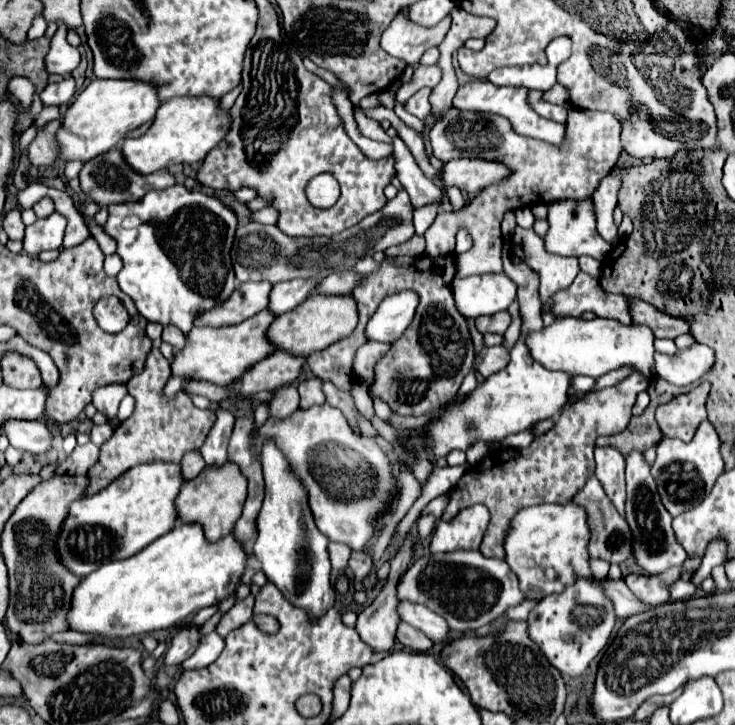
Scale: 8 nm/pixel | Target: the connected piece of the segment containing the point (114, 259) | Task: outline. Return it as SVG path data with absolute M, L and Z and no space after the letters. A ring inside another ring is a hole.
M112 254L112 256L106 256L106 262L104 262L104 270L110 274L110 276L116 276L120 270L122 270L122 260L118 254Z

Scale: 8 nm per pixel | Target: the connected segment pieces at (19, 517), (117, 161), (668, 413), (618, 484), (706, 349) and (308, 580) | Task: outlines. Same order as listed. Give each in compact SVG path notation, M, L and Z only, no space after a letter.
M62 476L38 484L16 508L2 532L2 554L10 578L10 606L6 624L20 640L40 644L56 632L70 630L68 612L72 608L72 592L82 582L56 556L56 542L62 532L68 508L74 500L84 498L88 486L62 486Z
M112 148L104 154L100 154L98 158L90 158L84 162L82 170L80 170L80 188L82 192L96 204L108 206L108 204L118 204L118 202L130 202L130 200L140 200L146 190L152 188L168 188L176 184L174 176L164 168L164 170L156 170L152 174L136 174L134 168L128 166L124 154L120 148Z
M702 382L688 394L676 396L674 402L662 404L656 410L656 422L666 438L680 438L690 442L700 426L706 420L706 400L710 384Z
M598 446L596 456L596 478L600 480L606 496L614 502L616 510L624 514L626 502L626 484L624 484L624 456L612 446Z
M694 344L688 350L680 350L674 358L656 352L656 374L674 386L688 386L710 372L714 362L716 356L710 346Z
M272 438L264 440L260 462L266 482L266 496L260 510L260 520L256 518L258 538L252 554L260 560L268 580L280 588L288 602L306 608L312 616L320 616L332 608L336 596L330 582L330 560L326 550L328 538L314 522L304 484L296 478L296 472Z

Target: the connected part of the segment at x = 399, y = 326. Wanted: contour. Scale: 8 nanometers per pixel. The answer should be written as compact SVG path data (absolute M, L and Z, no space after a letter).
M402 290L384 298L366 326L366 336L378 342L396 342L412 324L418 302L420 298L412 290Z

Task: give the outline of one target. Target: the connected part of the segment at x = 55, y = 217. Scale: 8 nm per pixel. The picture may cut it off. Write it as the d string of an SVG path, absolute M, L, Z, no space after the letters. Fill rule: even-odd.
M58 212L50 214L48 218L36 220L32 226L26 226L24 236L24 252L36 256L42 250L54 250L62 246L66 220Z

